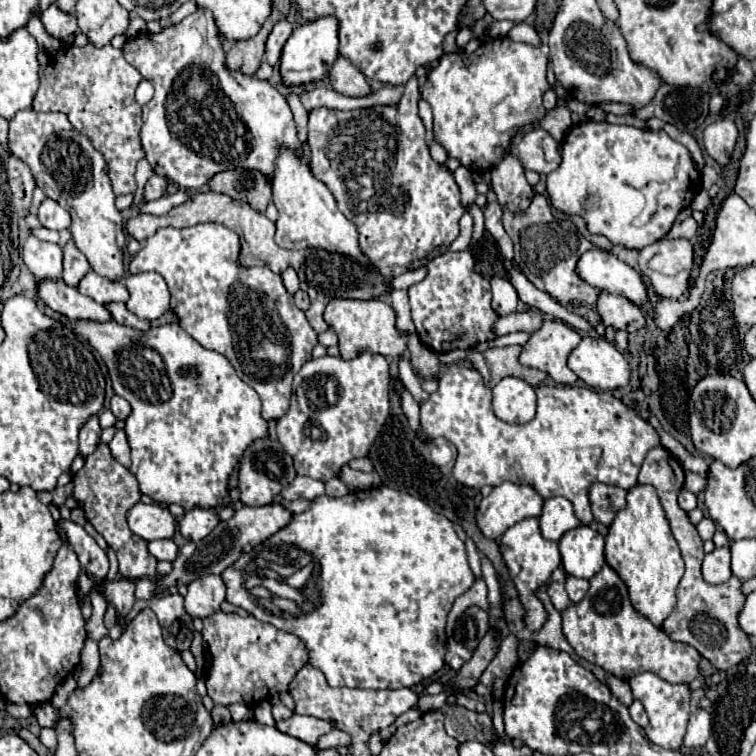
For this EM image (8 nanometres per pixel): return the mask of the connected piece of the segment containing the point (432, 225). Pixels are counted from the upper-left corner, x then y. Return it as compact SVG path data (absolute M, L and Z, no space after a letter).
M411 77L405 85L405 93L395 107L371 107L355 111L313 109L309 113L309 139L311 171L333 193L341 213L359 227L361 251L371 263L391 279L409 271L409 267L427 257L429 251L441 245L451 245L459 235L459 219L465 213L459 187L445 165L437 165L425 143L425 127L417 115L419 87L417 77Z

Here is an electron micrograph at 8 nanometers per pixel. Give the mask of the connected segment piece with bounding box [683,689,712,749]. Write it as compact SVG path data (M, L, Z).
M697 689L691 693L691 719L685 735L685 747L703 747L705 741L712 736L712 716L709 711L699 711L697 703L703 697L703 689Z

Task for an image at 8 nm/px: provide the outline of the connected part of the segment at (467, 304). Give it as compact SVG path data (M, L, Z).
M447 251L441 257L429 261L425 279L411 285L407 293L417 335L421 343L435 353L447 353L467 347L471 349L497 337L493 325L499 315L491 307L491 287L485 277L475 273L473 255L469 251Z

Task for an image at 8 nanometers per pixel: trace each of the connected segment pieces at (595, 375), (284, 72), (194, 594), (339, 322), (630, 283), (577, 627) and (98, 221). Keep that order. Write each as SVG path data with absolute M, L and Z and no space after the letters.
M583 337L569 353L567 365L583 383L601 391L625 387L631 377L627 359L603 337Z
M323 17L323 19L297 27L287 39L287 43L283 45L281 59L279 59L279 73L281 73L283 85L297 87L297 85L321 81L329 73L335 59L339 57L337 45L339 45L339 39L337 39L337 19L335 17Z
M219 575L199 577L187 585L189 593L185 595L185 611L191 617L205 619L219 611L219 605L225 599L225 583Z
M333 299L327 303L323 313L327 325L337 333L339 337L339 351L343 359L353 359L355 355L369 351L369 353L381 353L383 357L399 357L407 349L407 337L405 333L397 331L395 327L395 311L391 305L387 305L381 299Z
M589 249L577 263L577 275L591 287L607 293L623 293L639 307L647 301L647 287L639 271L603 249Z
M607 565L591 577L587 595L579 603L569 605L561 617L563 635L575 653L619 679L629 679L631 675L651 671L667 683L689 685L699 675L697 663L701 655L693 647L671 641L663 629L657 629L649 619L643 619L631 607L625 583Z
M33 109L19 111L9 121L7 139L11 153L29 165L37 187L71 213L73 223L69 231L77 243L77 249L87 257L91 269L109 281L121 281L125 273L125 233L121 213L115 207L115 193L111 189L103 155L85 135L75 131L65 113L39 113Z

